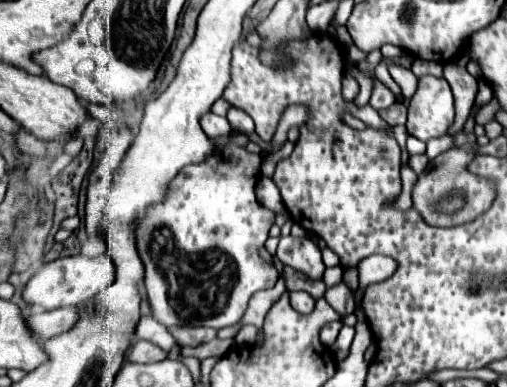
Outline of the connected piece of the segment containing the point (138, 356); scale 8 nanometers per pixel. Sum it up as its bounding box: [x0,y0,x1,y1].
[128,340,168,362]

